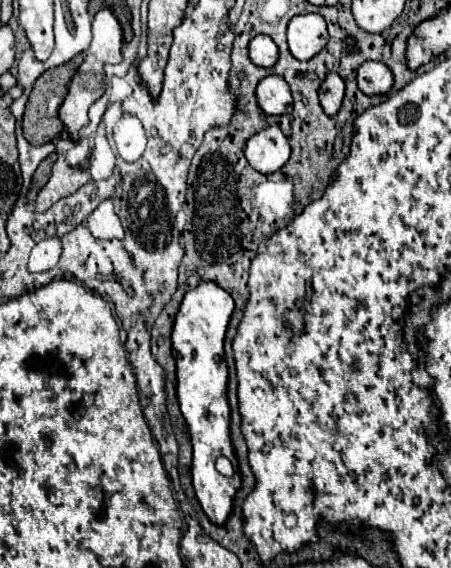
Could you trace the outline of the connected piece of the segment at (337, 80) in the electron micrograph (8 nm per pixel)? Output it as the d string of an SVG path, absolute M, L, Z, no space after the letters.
M336 71L328 73L326 79L322 81L318 93L320 93L320 105L322 105L324 113L330 117L336 115L342 105L342 99L344 99L344 79Z

